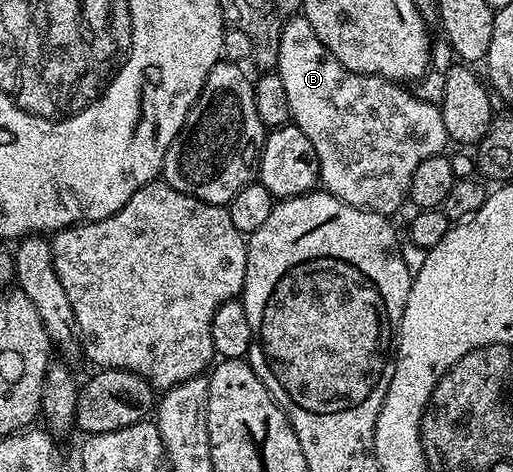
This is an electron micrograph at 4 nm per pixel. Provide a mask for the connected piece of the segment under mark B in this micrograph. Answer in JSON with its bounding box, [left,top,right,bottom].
[275,16,447,216]

